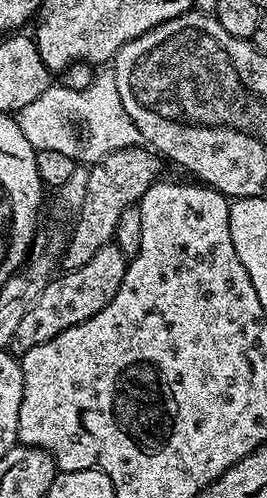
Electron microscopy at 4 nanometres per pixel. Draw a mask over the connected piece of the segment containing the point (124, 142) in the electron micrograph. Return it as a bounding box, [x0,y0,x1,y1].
[16,68,141,163]

